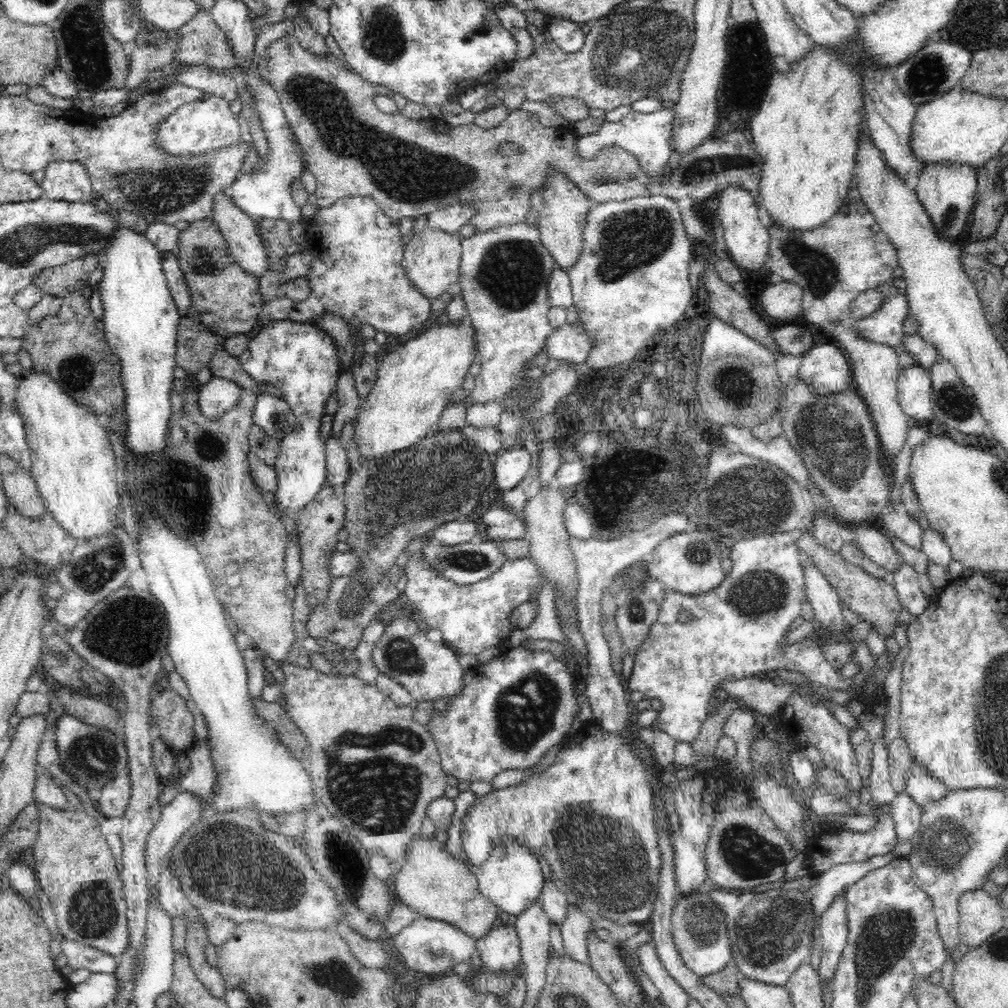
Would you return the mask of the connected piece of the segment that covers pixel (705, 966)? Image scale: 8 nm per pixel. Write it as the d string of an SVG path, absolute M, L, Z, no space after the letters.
M708 886L679 896L670 917L674 942L692 972L703 977L710 976L722 971L731 962L733 956L724 911L716 905L711 892L708 893Z

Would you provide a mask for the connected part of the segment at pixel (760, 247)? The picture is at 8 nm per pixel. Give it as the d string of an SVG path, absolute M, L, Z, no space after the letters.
M738 185L724 186L718 194L719 206L717 216L720 219L720 228L724 230L723 237L726 242L729 258L744 270L744 272L760 272L764 268L765 259L768 257L769 232L768 227L758 218L758 204L755 193Z

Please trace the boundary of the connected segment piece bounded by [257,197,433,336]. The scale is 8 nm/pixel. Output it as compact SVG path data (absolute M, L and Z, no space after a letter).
M372 197L339 198L327 207L318 208L314 218L306 222L306 238L309 242L306 250L312 255L306 278L310 280L310 296L306 300L298 301L296 308L272 310L270 301L263 303L260 309L262 320L268 318L312 318L320 312L332 312L342 317L350 331L358 332L364 324L371 324L376 331L404 336L412 330L422 328L428 320L432 320L430 304L418 287L411 284L404 269L404 236L400 236L398 222L384 214L382 208Z

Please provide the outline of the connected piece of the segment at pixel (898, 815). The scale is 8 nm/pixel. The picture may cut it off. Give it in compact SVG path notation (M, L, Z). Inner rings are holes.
M902 791L891 802L892 818L896 829L896 840L910 840L920 826L920 817L924 813L922 807L914 799Z

